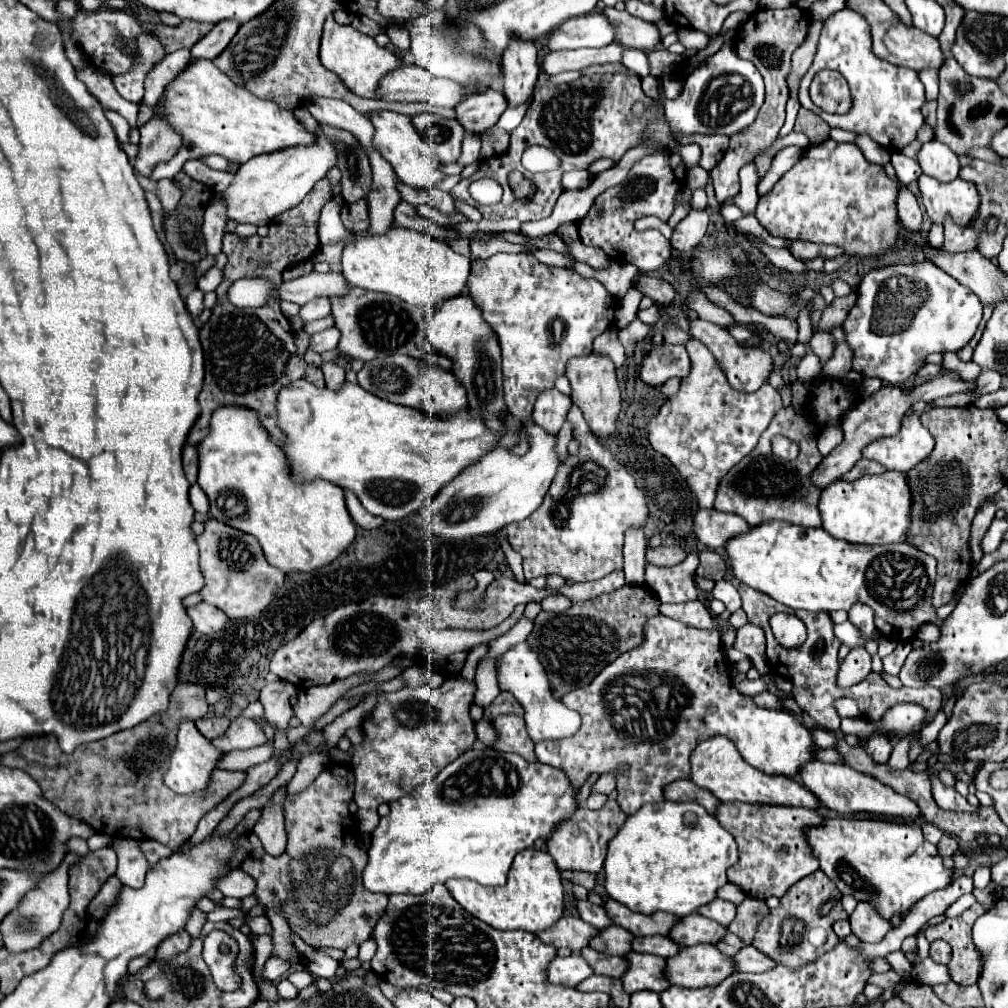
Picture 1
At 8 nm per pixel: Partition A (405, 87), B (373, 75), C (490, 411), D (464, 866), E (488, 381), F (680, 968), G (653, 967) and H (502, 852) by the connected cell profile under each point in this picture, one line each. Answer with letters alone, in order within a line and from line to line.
A
B
C E
D H
F
G

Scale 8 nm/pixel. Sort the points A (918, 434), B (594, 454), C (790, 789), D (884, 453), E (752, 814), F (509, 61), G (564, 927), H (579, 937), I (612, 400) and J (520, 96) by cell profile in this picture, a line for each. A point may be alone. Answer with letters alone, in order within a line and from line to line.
A D
B
C
E
F J
G H
I

